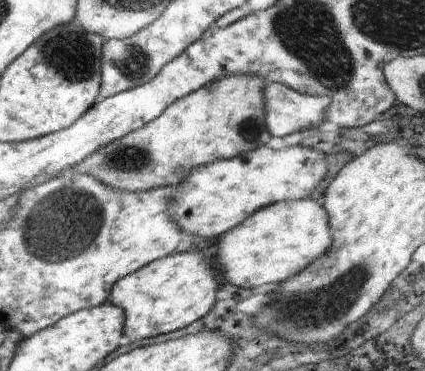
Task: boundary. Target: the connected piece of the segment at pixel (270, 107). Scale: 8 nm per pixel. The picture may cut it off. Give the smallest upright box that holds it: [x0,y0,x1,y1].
[264,82,330,136]

